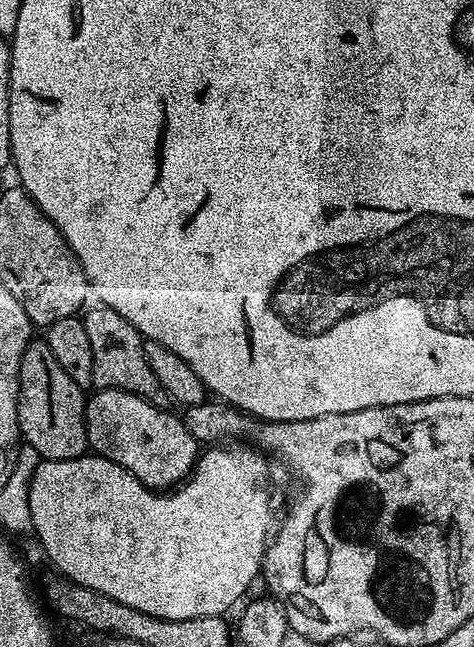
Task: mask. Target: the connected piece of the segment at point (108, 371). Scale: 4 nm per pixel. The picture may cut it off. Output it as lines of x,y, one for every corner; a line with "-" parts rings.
103,306
95,307
89,307
82,316
86,334
90,334
90,350
94,350
93,385
97,389
117,388
123,392
133,392
135,396
143,396
154,406
171,409
174,402
170,394
166,394
158,378
154,378
154,370
150,370
148,365
148,359
144,353
146,343
144,337
135,326
126,322
126,318
122,318
122,314
118,314
118,310

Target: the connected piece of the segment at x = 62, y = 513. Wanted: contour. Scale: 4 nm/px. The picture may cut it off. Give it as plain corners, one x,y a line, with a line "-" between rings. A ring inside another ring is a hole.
232,446
209,447
212,449
205,456
203,453
199,457
196,467
183,486
177,487
167,494
148,488
141,480
134,478
134,474
130,474
125,468
104,456
85,454
79,456
77,460
41,459
30,482
32,532
40,539
40,544
44,547
49,562
60,571
57,573
61,577
86,586
90,590
98,590
98,594
106,594
118,602
126,602
126,606
134,606
134,610
142,610
142,614
154,614
154,618
166,618
167,620
224,616
247,594
248,587
261,575
264,555
268,553
269,543
278,527
278,517
282,512
279,498
268,489
268,460
264,457
267,455
255,447
252,447
253,449
228,447

